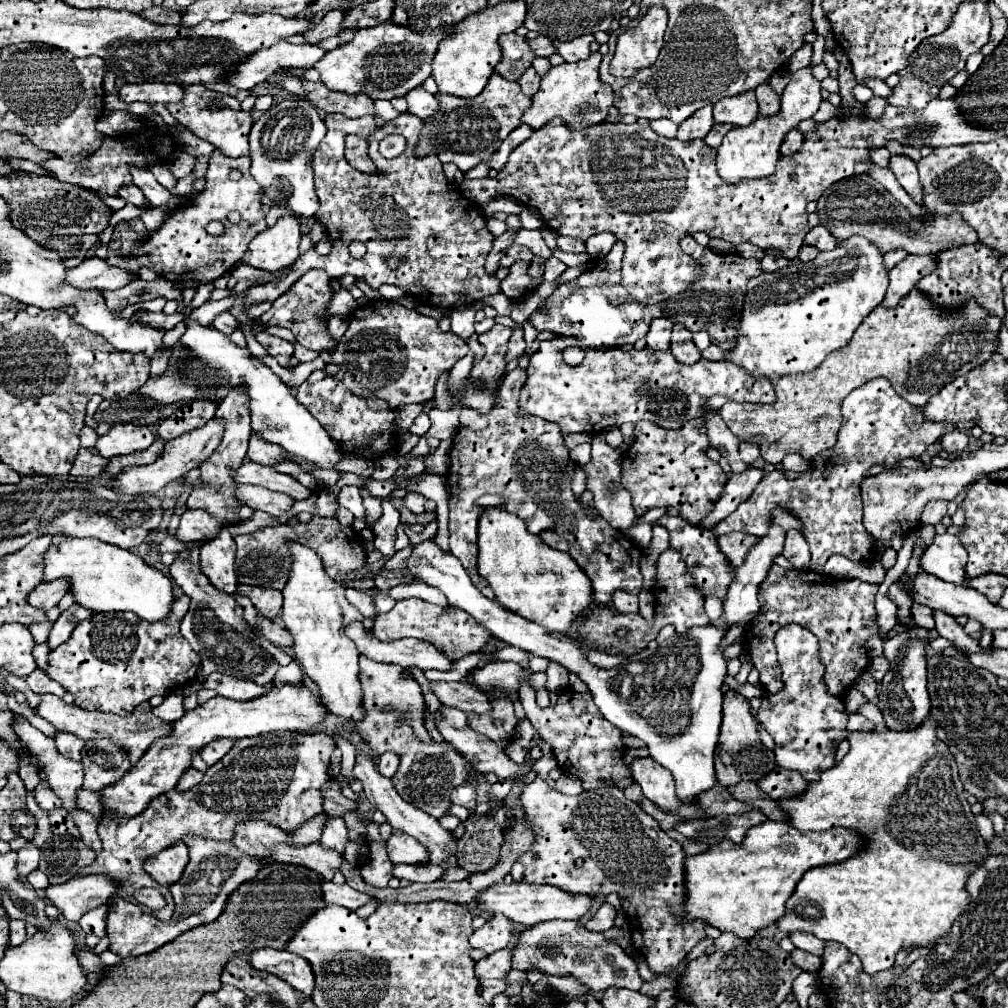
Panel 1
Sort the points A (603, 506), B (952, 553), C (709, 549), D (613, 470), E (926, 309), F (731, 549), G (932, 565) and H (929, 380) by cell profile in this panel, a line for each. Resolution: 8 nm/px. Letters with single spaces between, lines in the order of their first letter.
A D
B G
C
E H
F

